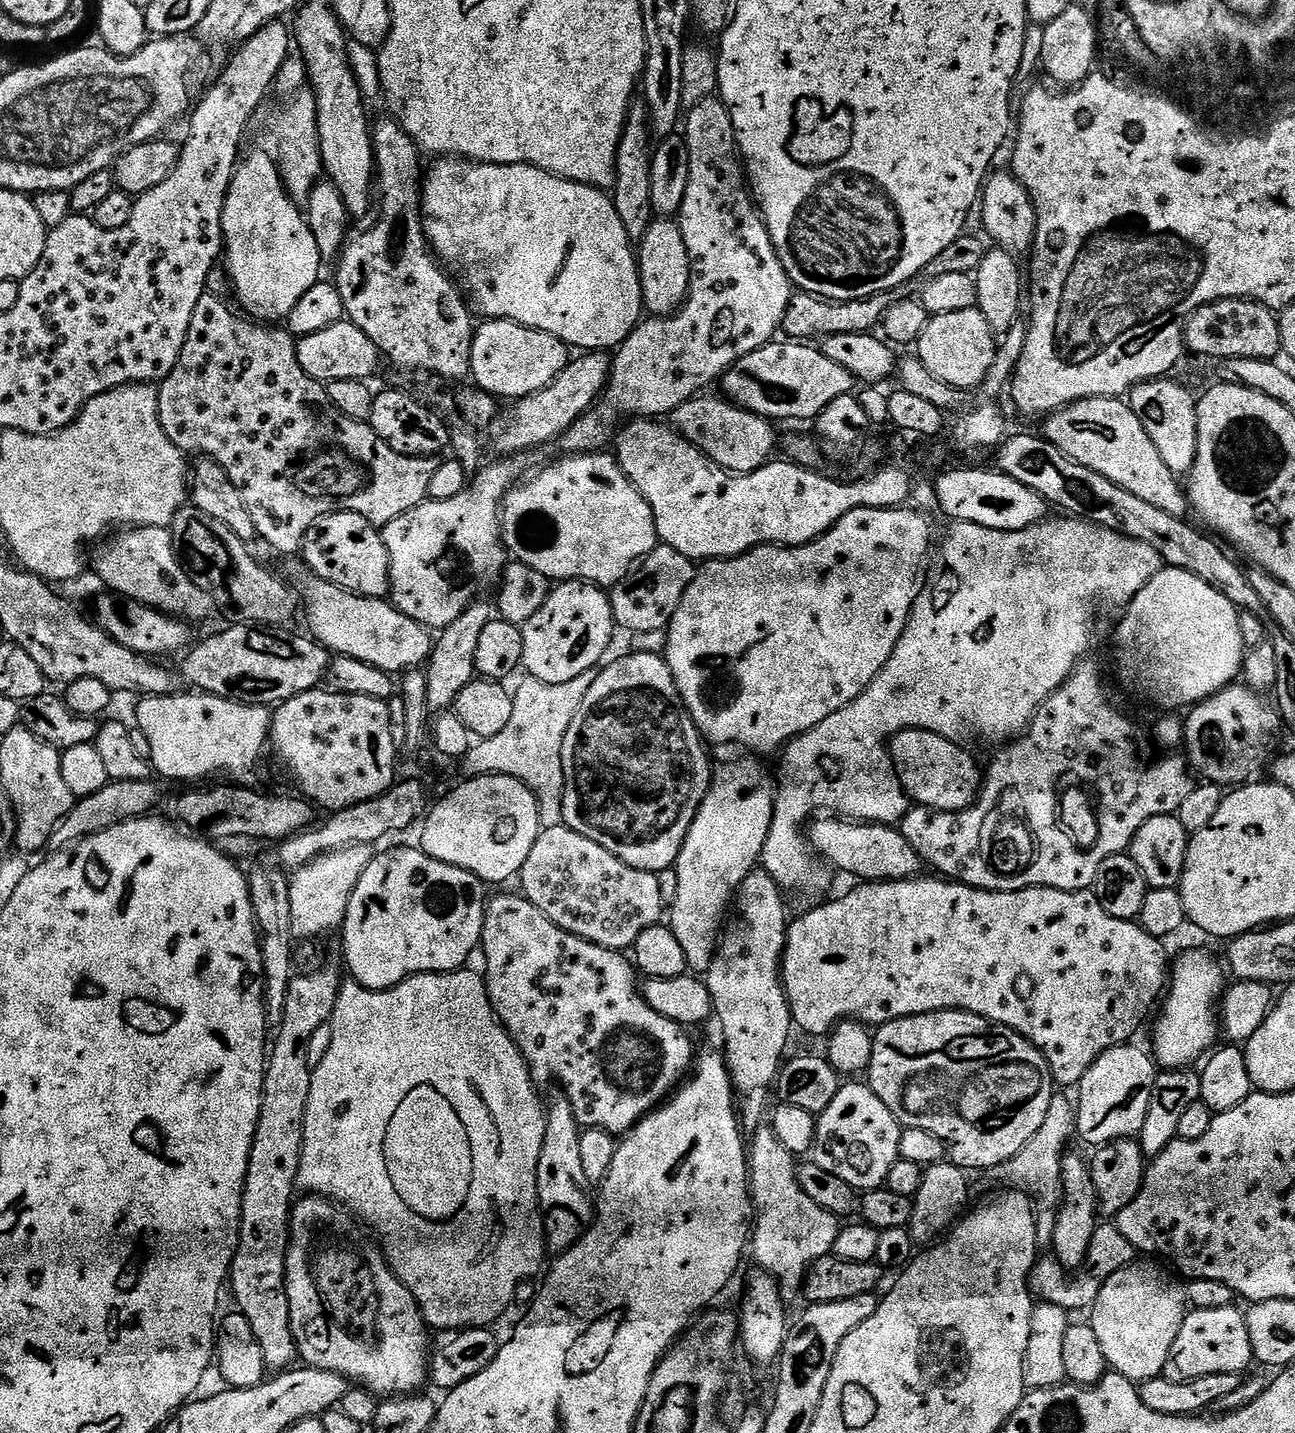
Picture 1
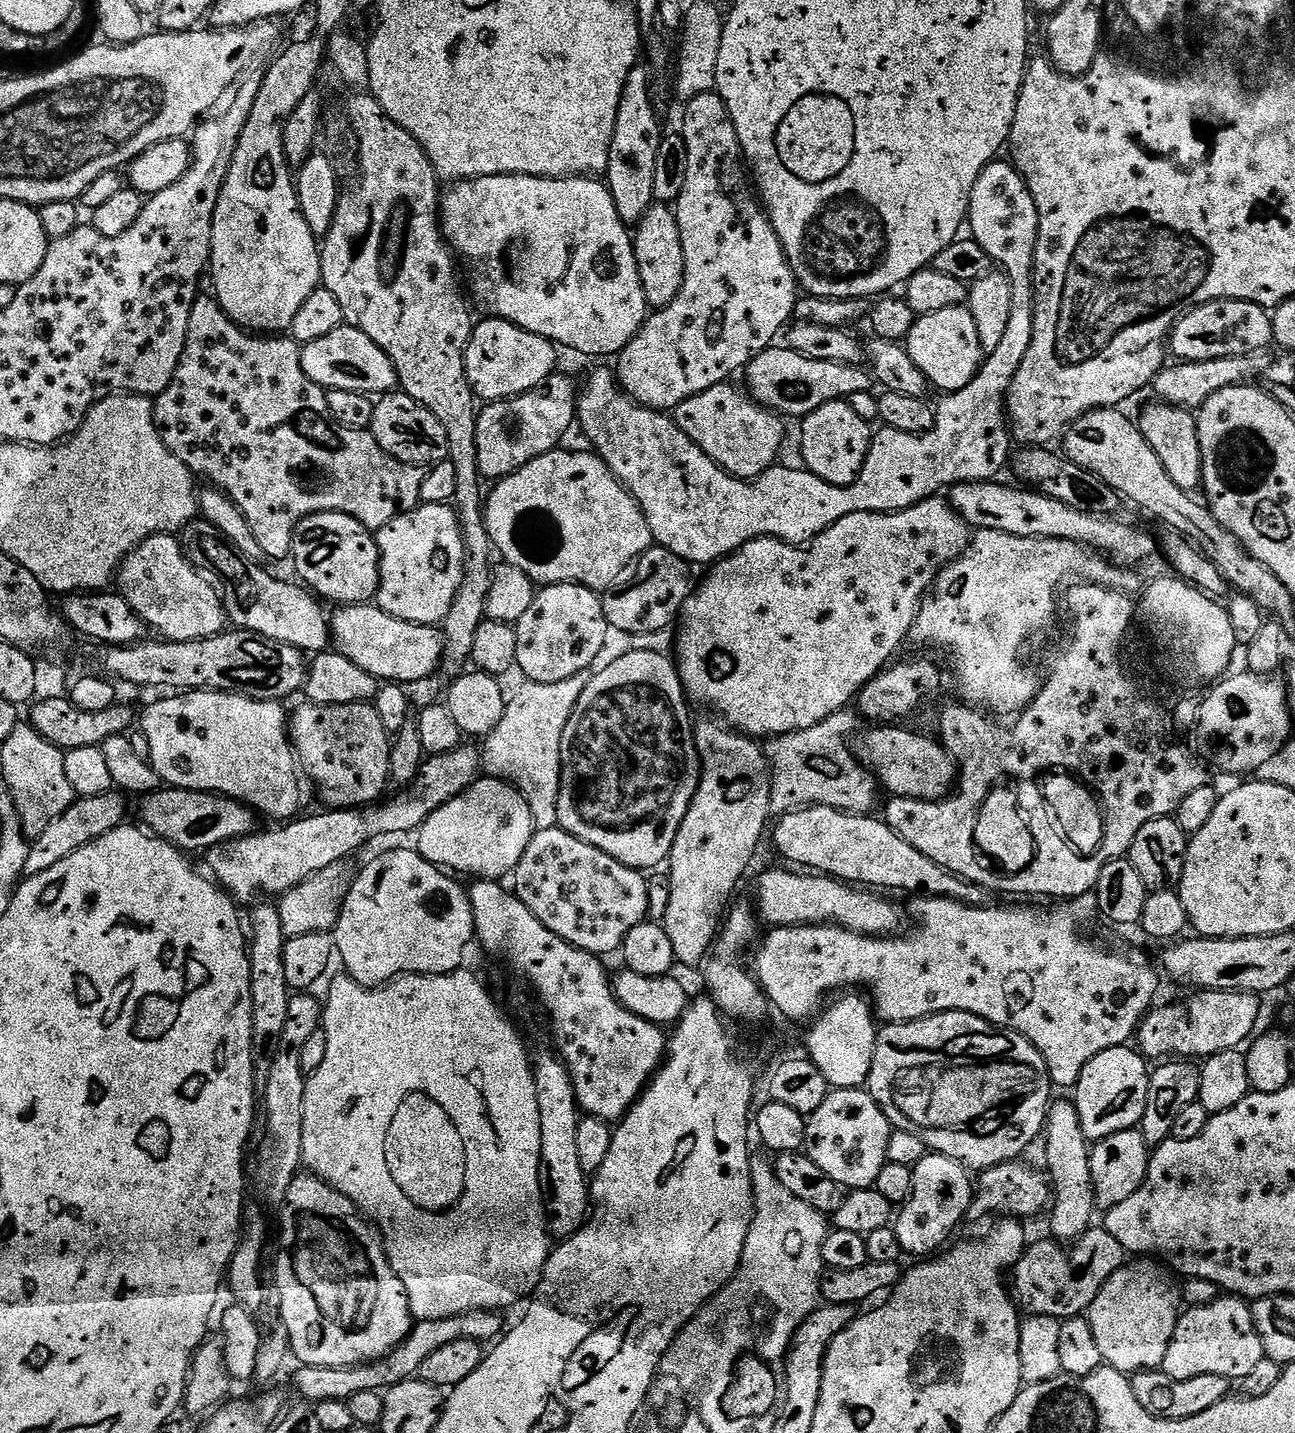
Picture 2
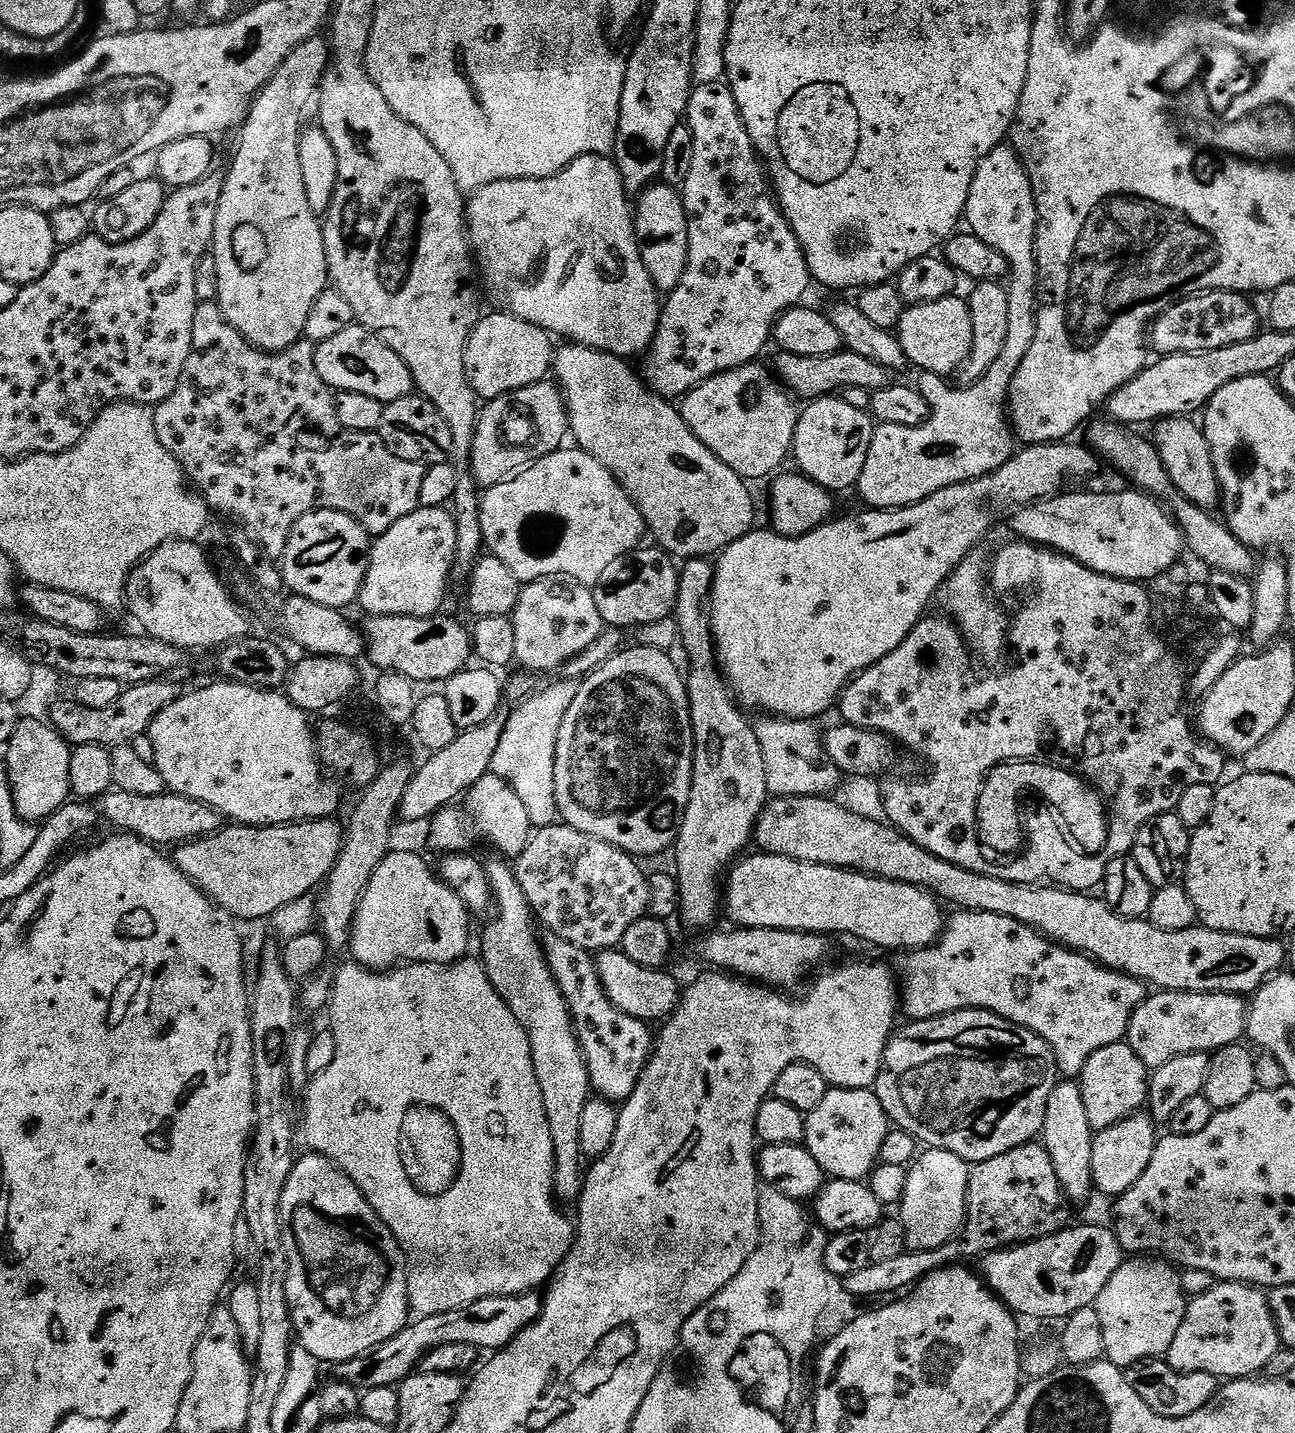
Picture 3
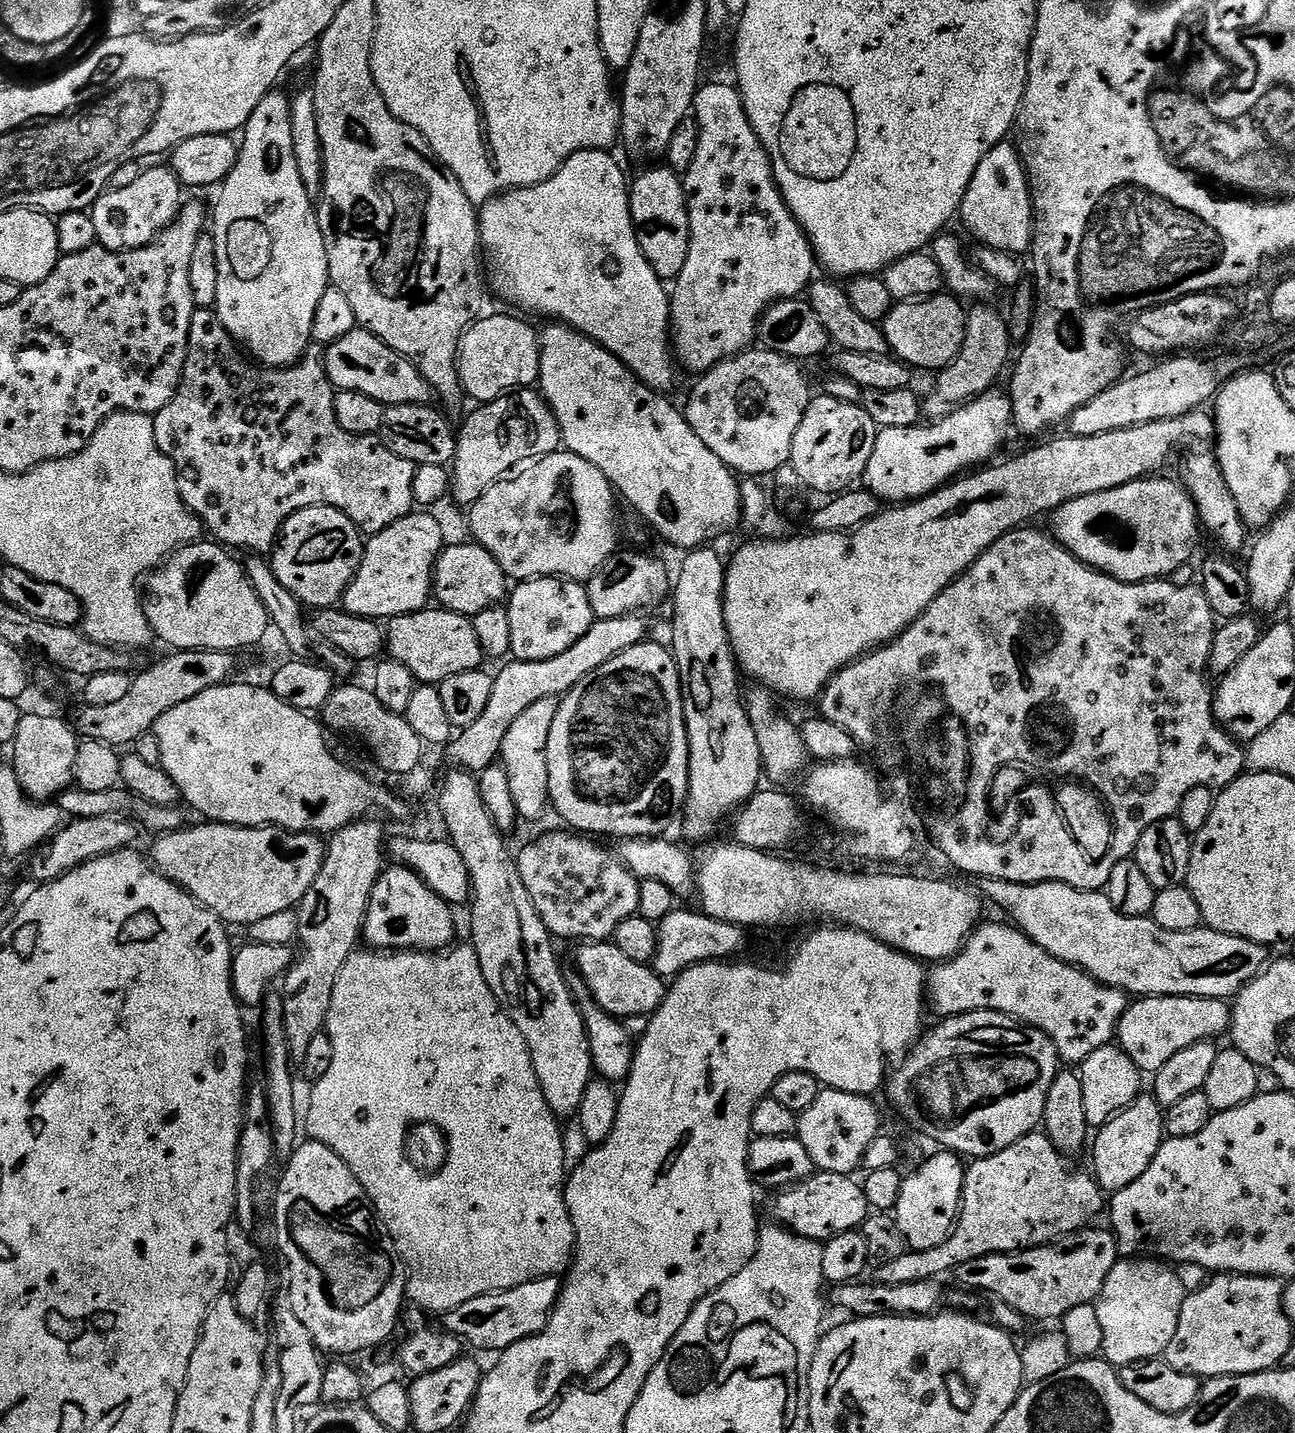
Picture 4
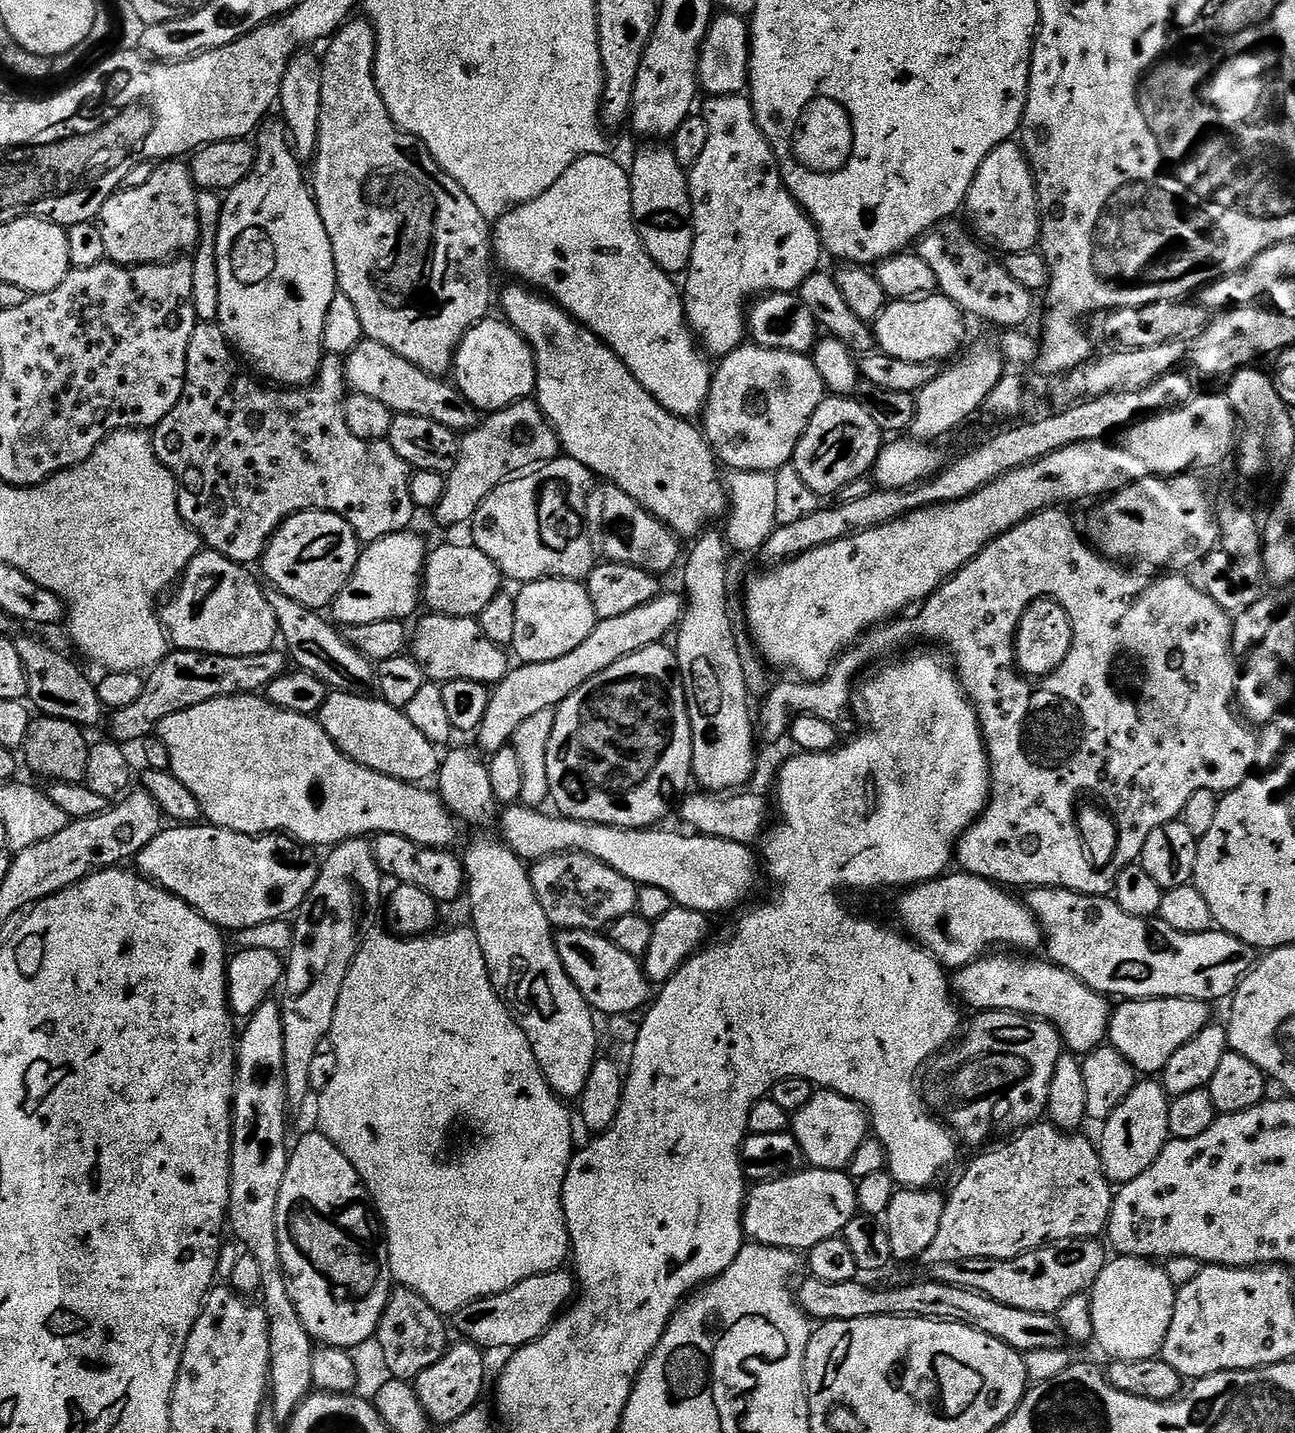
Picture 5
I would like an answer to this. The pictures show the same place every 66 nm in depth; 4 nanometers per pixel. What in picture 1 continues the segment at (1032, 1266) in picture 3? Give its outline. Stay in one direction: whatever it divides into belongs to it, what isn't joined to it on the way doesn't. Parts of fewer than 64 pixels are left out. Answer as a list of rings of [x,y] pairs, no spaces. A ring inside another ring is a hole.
[[[1104,1223],[1097,1227],[1084,1264],[1075,1269],[1074,1274],[1070,1275],[1069,1269],[1063,1268],[1055,1258],[1037,1259],[1036,1266],[1030,1273],[1030,1288],[1043,1303],[1069,1310],[1075,1310],[1075,1308],[1091,1309],[1102,1290],[1102,1286],[1106,1286],[1106,1282],[1110,1282],[1110,1278],[1114,1278],[1114,1274],[1118,1274],[1118,1270],[1127,1268],[1137,1259],[1136,1247],[1129,1242],[1126,1234],[1122,1234],[1122,1230],[1117,1228],[1115,1223]]]

